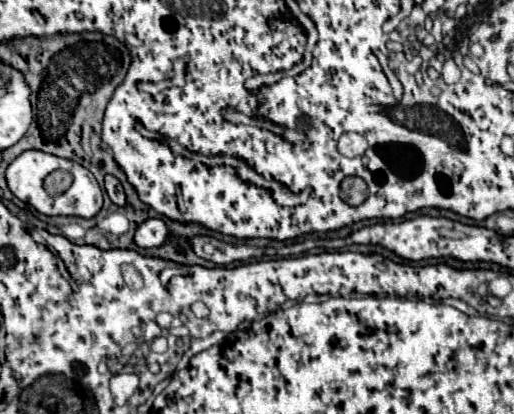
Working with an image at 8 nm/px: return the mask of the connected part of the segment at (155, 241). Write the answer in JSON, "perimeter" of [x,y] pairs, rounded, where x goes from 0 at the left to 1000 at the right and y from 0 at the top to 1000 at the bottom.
{"perimeter":[[[309,524],[302,529],[286,529],[278,543],[267,548],[263,563],[263,582],[270,597],[313,597],[321,587],[321,577],[333,577],[337,563],[325,553],[325,539]]]}

